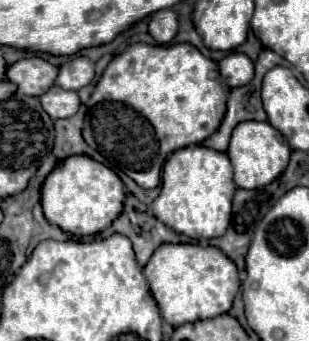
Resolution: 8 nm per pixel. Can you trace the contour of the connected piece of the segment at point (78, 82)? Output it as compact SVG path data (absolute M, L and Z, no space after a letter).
M77 56L59 68L57 84L65 90L79 90L93 80L93 62L85 56Z

